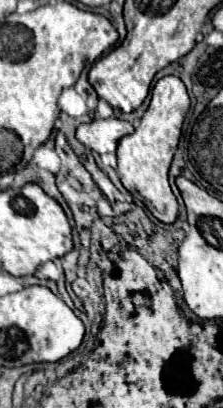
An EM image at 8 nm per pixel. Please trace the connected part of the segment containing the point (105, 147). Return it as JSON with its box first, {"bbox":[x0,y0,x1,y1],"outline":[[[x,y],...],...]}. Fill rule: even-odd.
{"bbox":[77,117,133,155],"outline":[[[109,117],[109,119],[93,119],[89,123],[83,123],[77,127],[77,139],[91,151],[103,155],[103,153],[115,153],[115,147],[121,137],[133,133],[133,125],[129,121]]]}

